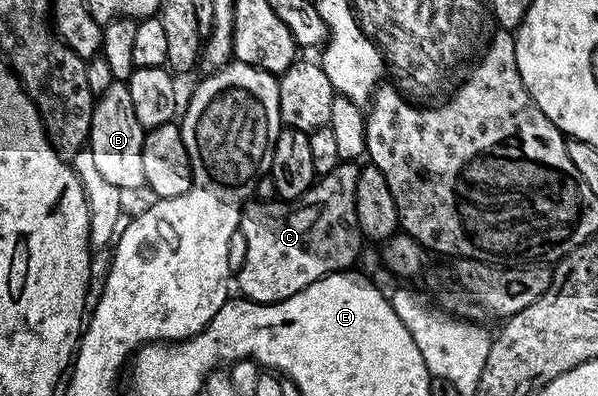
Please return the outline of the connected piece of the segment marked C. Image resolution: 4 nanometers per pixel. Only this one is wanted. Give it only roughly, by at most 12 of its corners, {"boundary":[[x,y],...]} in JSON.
{"boundary":[[360,166],[240,212],[239,293],[281,302],[360,254]]}

